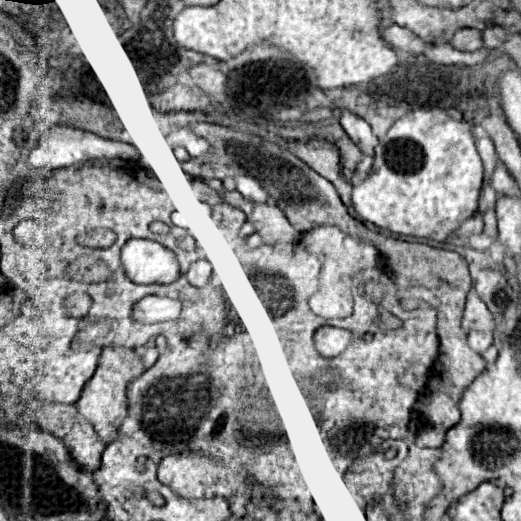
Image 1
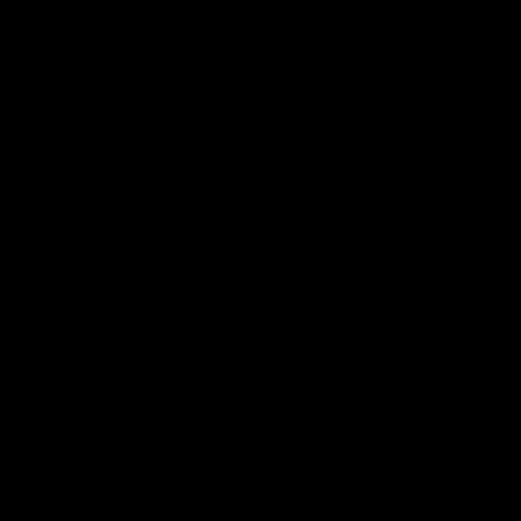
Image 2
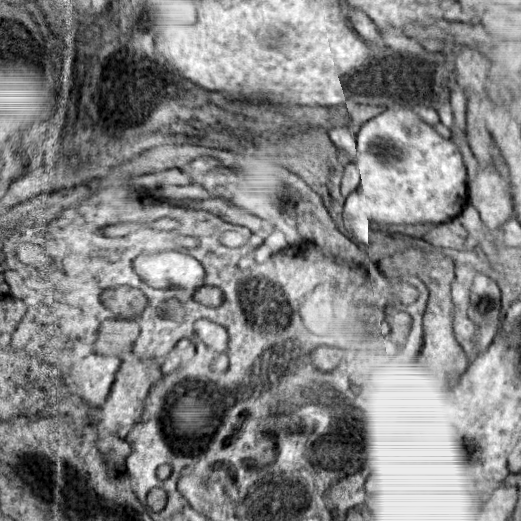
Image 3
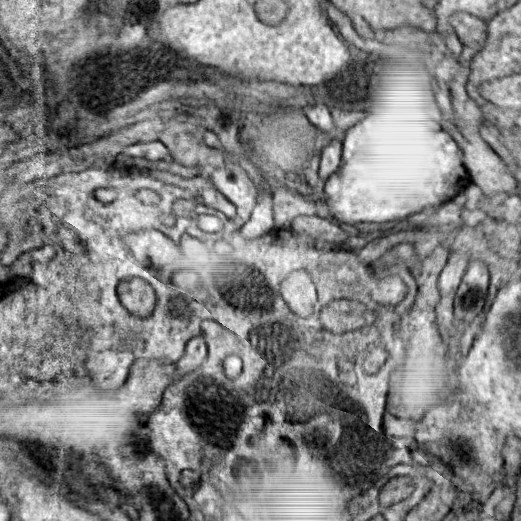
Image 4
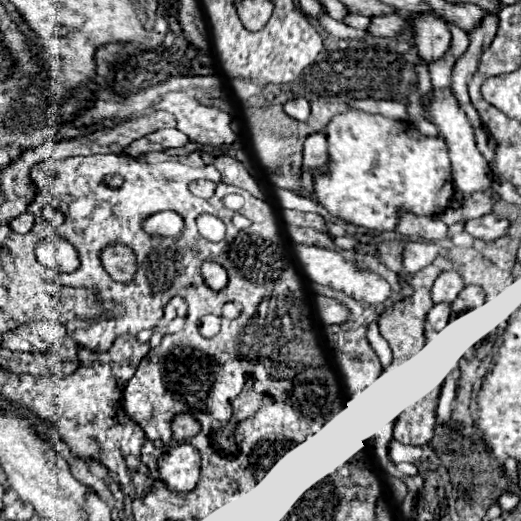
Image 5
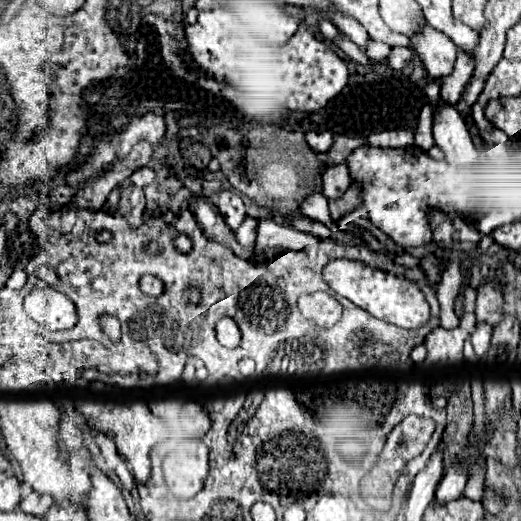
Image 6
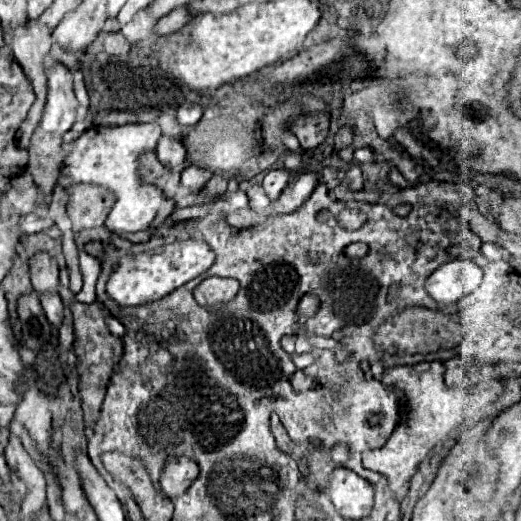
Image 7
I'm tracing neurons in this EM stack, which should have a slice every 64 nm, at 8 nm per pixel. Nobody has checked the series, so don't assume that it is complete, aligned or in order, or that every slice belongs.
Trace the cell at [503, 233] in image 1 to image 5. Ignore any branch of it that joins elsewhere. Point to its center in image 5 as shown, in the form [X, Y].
[472, 173]

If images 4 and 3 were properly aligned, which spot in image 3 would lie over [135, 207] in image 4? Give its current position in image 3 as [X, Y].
[152, 237]

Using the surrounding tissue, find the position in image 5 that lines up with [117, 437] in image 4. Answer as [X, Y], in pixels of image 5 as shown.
[102, 409]

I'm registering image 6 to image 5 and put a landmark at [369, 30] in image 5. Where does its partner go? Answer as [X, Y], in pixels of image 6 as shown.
[392, 63]

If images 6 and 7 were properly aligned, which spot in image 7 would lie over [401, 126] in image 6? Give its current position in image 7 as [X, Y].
[105, 108]

